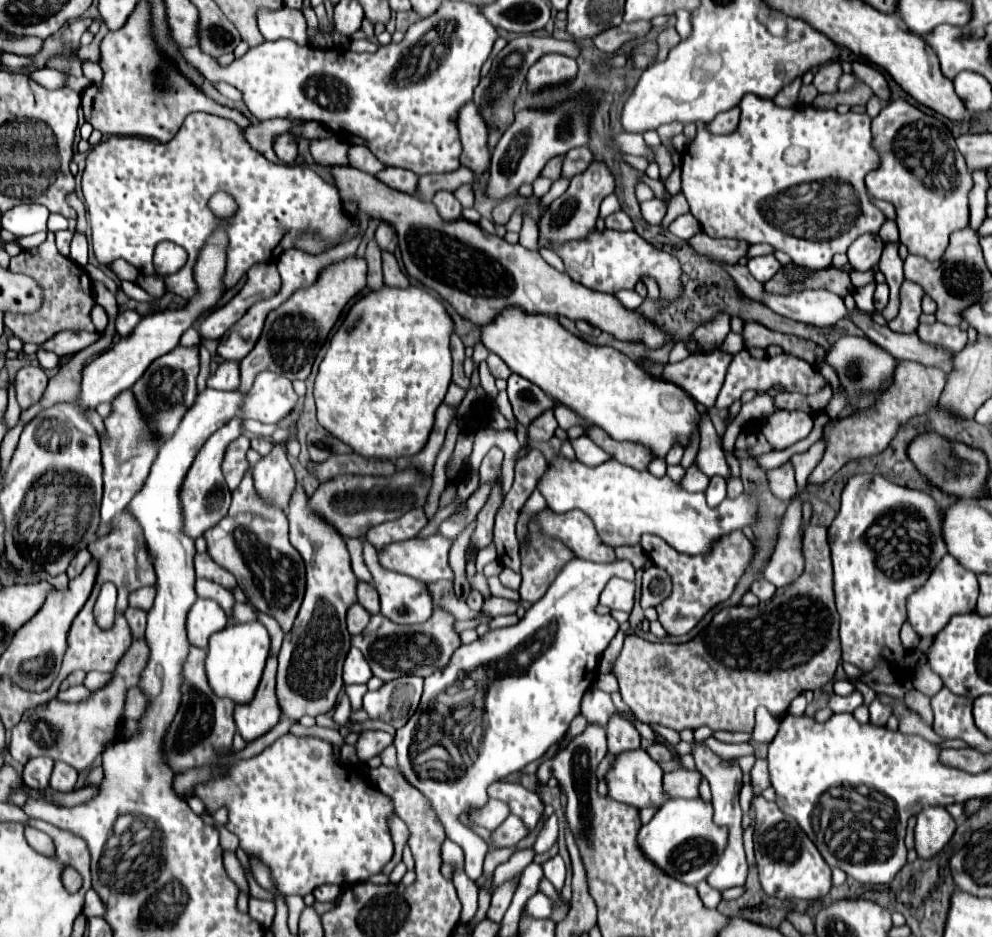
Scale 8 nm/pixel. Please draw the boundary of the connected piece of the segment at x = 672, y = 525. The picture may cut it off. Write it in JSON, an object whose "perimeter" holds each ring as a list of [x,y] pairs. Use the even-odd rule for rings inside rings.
{"perimeter":[[[557,456],[549,462],[549,470],[539,480],[537,488],[545,496],[547,506],[557,514],[573,508],[583,510],[595,522],[603,542],[613,548],[635,546],[641,534],[649,532],[663,538],[677,552],[689,556],[709,554],[721,536],[753,528],[753,524],[759,522],[761,512],[761,504],[755,494],[743,492],[737,498],[725,498],[719,506],[707,506],[705,492],[687,492],[669,476],[655,478],[645,470],[635,470],[617,460],[591,468],[579,460],[569,462]]]}

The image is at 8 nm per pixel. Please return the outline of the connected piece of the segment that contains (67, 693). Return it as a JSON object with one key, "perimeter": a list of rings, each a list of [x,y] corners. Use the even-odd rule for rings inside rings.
{"perimeter":[[[71,686],[71,688],[67,688],[67,690],[61,690],[61,692],[57,694],[57,698],[59,698],[61,702],[79,702],[79,700],[87,698],[87,694],[89,694],[89,690],[87,690],[85,686]]]}

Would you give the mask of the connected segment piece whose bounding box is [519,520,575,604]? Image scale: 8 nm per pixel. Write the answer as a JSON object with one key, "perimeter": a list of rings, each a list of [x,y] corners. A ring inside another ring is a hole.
{"perimeter":[[[529,520],[529,546],[521,546],[521,600],[535,604],[545,592],[547,586],[555,580],[555,574],[575,558],[561,542],[551,542],[543,538],[533,520]]]}

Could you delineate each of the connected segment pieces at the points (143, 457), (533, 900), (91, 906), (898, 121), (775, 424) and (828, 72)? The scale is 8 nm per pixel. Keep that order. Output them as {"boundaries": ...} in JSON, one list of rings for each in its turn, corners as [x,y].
{"boundaries":[[[[125,390],[119,394],[119,398],[113,402],[113,414],[105,418],[107,436],[101,440],[103,450],[103,502],[101,502],[101,522],[107,524],[115,514],[125,510],[125,506],[131,502],[131,498],[143,488],[143,482],[149,476],[149,468],[157,456],[157,442],[151,442],[151,436],[147,434],[147,426],[143,426],[143,416],[139,410],[135,410],[135,398],[131,398],[131,390]]],[[[537,892],[535,896],[531,896],[525,906],[527,910],[531,910],[531,914],[535,914],[535,918],[551,918],[551,914],[555,912],[553,900],[543,892]]],[[[89,890],[85,894],[85,906],[83,906],[83,914],[85,916],[103,916],[103,904],[97,896],[95,890]]],[[[889,100],[879,112],[879,116],[873,118],[871,132],[875,138],[875,148],[879,150],[881,156],[881,166],[875,172],[867,174],[865,178],[869,194],[873,198],[889,200],[895,204],[901,242],[909,248],[909,254],[919,254],[925,258],[943,256],[951,232],[963,230],[969,224],[967,194],[973,186],[965,160],[955,146],[955,138],[951,136],[949,128],[941,120],[921,112],[919,108],[911,106],[905,100]]],[[[777,410],[771,418],[765,420],[761,432],[775,450],[783,450],[803,438],[813,428],[811,414],[803,410]]],[[[829,62],[829,64],[823,64],[817,74],[815,74],[815,80],[813,80],[813,86],[817,88],[819,94],[825,94],[825,92],[837,92],[837,80],[841,76],[841,66],[839,62]]]]}

